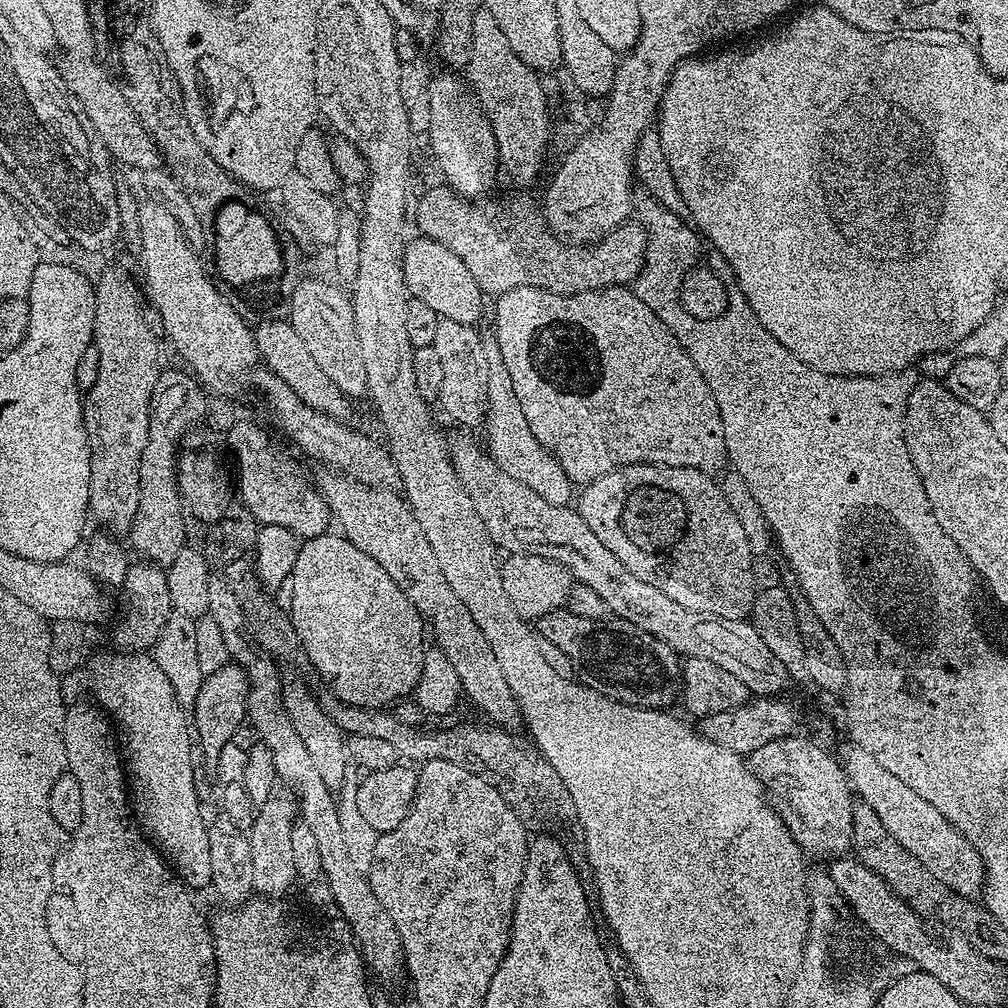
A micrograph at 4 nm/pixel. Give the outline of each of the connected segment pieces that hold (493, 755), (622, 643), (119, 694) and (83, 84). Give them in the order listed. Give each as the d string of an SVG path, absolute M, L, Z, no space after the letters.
M331 690L319 693L318 699L322 710L338 726L340 731L348 736L358 734L383 738L390 746L394 746L397 757L401 761L411 762L419 766L428 760L441 760L442 762L454 762L454 766L462 766L478 778L490 782L502 798L518 814L524 827L532 834L543 834L565 838L578 828L576 807L574 798L570 798L570 790L566 790L566 782L558 778L558 770L546 762L544 755L531 743L519 740L512 736L511 731L500 726L484 724L456 724L453 728L440 728L437 732L427 732L427 727L406 726L406 722L394 718L391 710L384 708L367 708L366 706L354 706L342 702Z
M567 607L554 609L553 612L542 614L539 620L535 621L535 631L546 642L554 642L566 658L570 658L572 671L578 677L581 684L592 688L598 694L608 696L612 700L620 700L623 704L632 704L635 708L659 708L667 709L668 704L677 703L678 689L680 683L680 669L682 667L681 657L666 642L656 640L654 634L646 634L646 630L638 630L630 622L619 618L606 620L591 620L590 618L578 618L578 614L569 612Z
M143 651L126 658L104 656L104 660L96 660L96 692L100 692L100 700L104 700L104 704L116 712L116 720L120 720L115 731L122 741L127 775L136 779L130 784L130 807L138 817L141 829L159 845L165 861L189 889L211 889L210 845L207 838L209 825L200 813L196 772L192 769L194 736L190 731L189 713L176 700L170 680L159 668L158 662Z
M80 54L69 56L72 56L69 60L59 61L60 77L62 82L66 82L70 94L78 98L82 114L90 118L90 126L94 126L94 134L98 134L98 138L104 143L109 157L117 165L125 164L126 167L132 168L131 170L161 167L160 151L146 134L142 122L138 122L138 118L130 110L119 83L99 63L96 65L92 60L83 60L80 57L83 55Z

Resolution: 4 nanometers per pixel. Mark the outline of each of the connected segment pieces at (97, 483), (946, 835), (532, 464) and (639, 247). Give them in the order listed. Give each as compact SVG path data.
M108 268L100 277L95 277L94 291L96 293L96 305L94 306L94 326L92 327L92 338L94 345L98 348L98 378L92 388L87 389L83 397L84 402L84 425L88 435L88 449L90 450L90 498L88 499L88 510L91 519L97 520L101 524L101 529L112 534L131 533L134 514L138 514L138 490L140 489L140 479L138 470L142 462L142 450L146 450L146 434L150 426L150 398L154 394L154 386L158 382L162 371L160 365L160 348L156 345L156 336L152 333L152 328L148 325L148 320L144 317L144 308L140 305L142 300L142 288L139 283L132 281L132 276L128 272L123 272L120 268Z
M848 746L842 755L842 765L853 793L863 804L870 806L874 814L878 814L882 826L886 826L898 846L914 854L914 858L918 858L918 862L922 862L922 866L926 866L926 870L930 870L938 882L950 886L952 892L969 898L979 897L979 892L981 895L986 884L982 858L972 843L951 822L942 818L942 814L938 814L938 810L934 810L926 798L922 798L915 790L910 790L910 786L890 774L886 766L878 766L877 760L861 748Z
M483 329L480 332L482 348L487 360L487 410L485 417L490 426L488 438L488 452L497 466L514 479L536 494L541 494L546 502L551 505L564 505L571 501L574 486L566 478L566 472L558 465L558 460L549 451L542 447L535 438L530 424L526 420L526 414L519 405L518 396L514 393L514 386L510 374L506 371L502 359L502 352L498 347L497 336L493 329Z
M432 188L416 204L420 236L442 242L474 274L474 282L489 297L518 286L534 286L554 294L573 296L598 288L628 286L643 268L648 235L639 223L625 222L596 243L573 246L552 232L543 211L528 196L500 196L496 201L465 200L453 188Z

